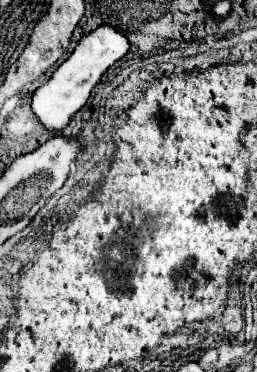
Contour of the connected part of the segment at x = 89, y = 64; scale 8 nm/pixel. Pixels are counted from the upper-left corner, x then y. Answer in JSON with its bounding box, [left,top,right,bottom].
[31,24,129,132]

